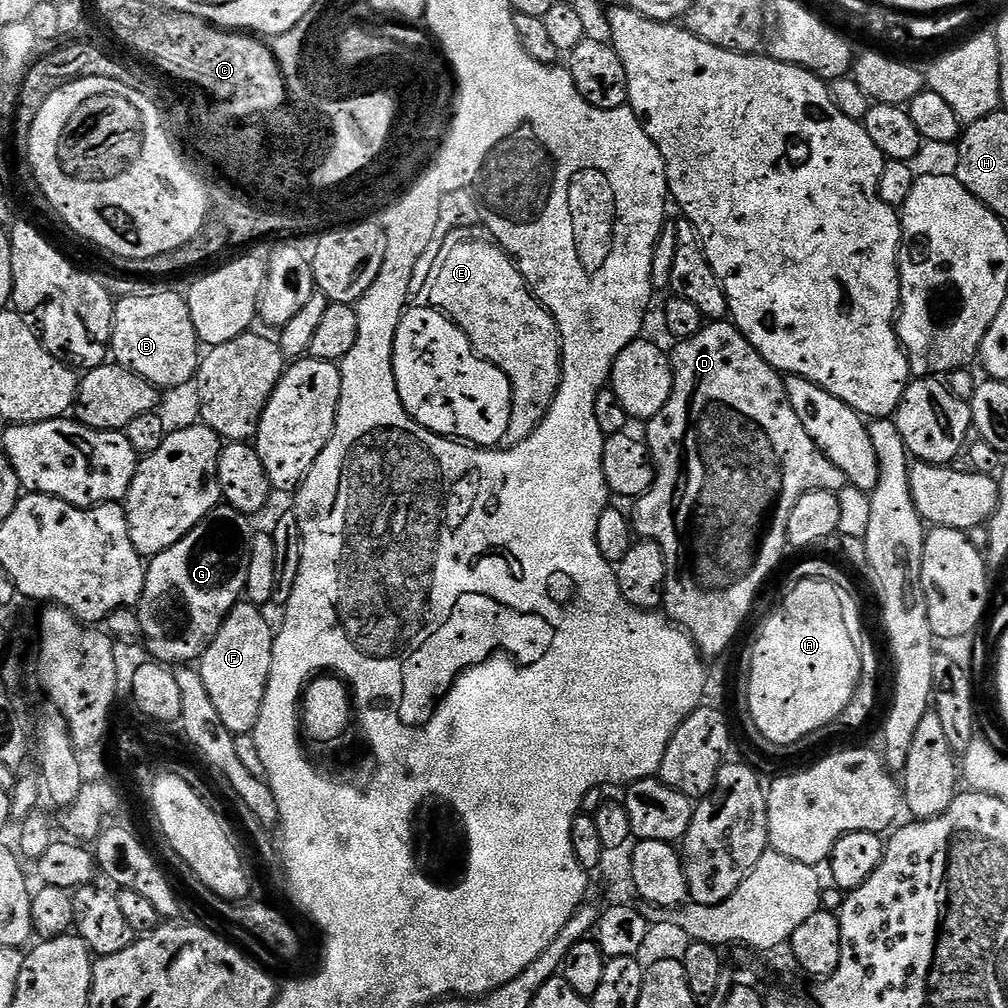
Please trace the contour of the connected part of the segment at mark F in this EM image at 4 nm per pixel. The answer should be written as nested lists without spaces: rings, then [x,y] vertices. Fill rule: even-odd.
[[[235,604],[222,622],[214,642],[198,661],[202,682],[218,710],[218,718],[226,722],[233,734],[251,733],[256,727],[274,658],[274,628],[268,625],[261,609],[255,604]]]

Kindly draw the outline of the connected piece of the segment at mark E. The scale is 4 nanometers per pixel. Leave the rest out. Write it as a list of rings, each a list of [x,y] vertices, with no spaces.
[[[450,242],[435,266],[429,281],[433,304],[437,304],[438,310],[458,325],[463,339],[472,343],[472,348],[482,359],[498,366],[498,370],[506,374],[512,387],[512,409],[506,414],[508,424],[504,428],[503,443],[511,446],[526,442],[526,438],[530,438],[530,434],[534,434],[534,430],[546,418],[560,389],[560,375],[564,371],[560,361],[560,331],[556,319],[540,312],[540,308],[532,304],[532,296],[524,292],[524,284],[520,284],[520,276],[508,268],[508,260],[504,260],[504,256],[492,248],[484,248],[484,244]]]

